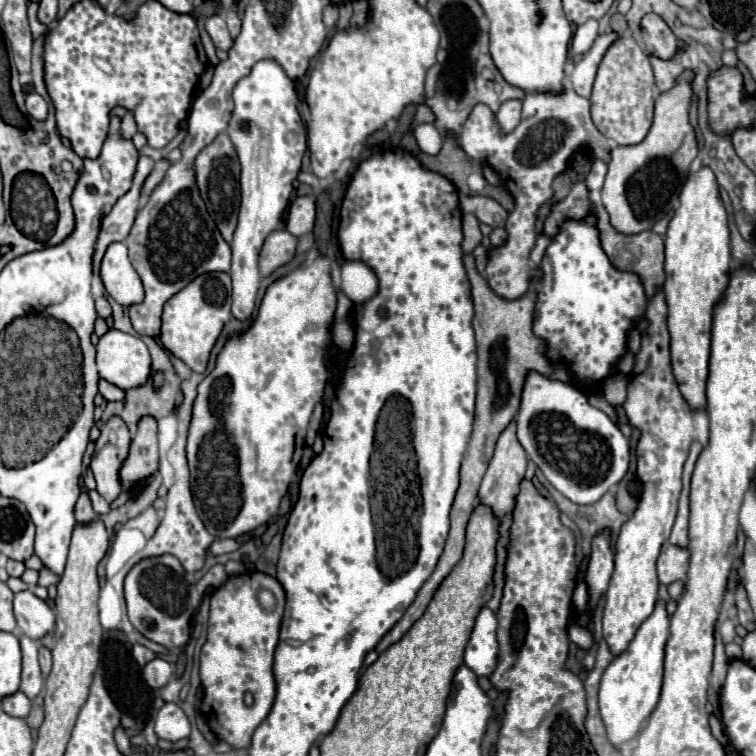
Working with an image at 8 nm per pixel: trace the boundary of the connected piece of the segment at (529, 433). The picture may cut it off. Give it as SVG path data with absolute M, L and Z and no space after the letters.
M530 372L522 392L520 412L516 416L518 422L518 440L528 452L528 458L542 470L548 482L570 498L576 504L594 504L598 502L612 486L616 486L626 470L630 460L630 446L628 440L622 436L618 426L598 408L594 408L586 394L574 386L560 384L558 380L548 380L538 372Z

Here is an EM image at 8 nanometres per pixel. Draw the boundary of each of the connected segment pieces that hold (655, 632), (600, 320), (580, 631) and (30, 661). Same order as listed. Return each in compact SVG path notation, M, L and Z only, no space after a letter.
M658 600L654 612L640 624L636 636L628 648L618 654L610 666L604 670L600 682L600 714L606 724L610 742L620 748L624 740L632 740L638 734L640 724L652 714L658 704L664 672L664 646L670 636L670 616L666 612L666 602Z
M592 216L584 218L584 224L564 224L560 234L556 234L548 246L540 268L544 278L536 300L534 334L548 342L548 356L552 360L564 360L572 368L580 386L590 386L600 382L600 378L608 378L616 360L626 352L626 336L630 328L644 318L646 294L644 288L640 288L640 280L630 272L612 268L608 256L604 256L604 250L600 248L596 220L592 220Z
M568 628L568 636L570 636L570 640L572 640L578 648L582 648L582 650L590 650L592 644L594 644L592 634L590 634L588 628Z
M20 636L20 648L22 648L22 682L20 692L24 692L30 700L34 700L42 690L42 674L38 666L38 642L28 640L28 636Z

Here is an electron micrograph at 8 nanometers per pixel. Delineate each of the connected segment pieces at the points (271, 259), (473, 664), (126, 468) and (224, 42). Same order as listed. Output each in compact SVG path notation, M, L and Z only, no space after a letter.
M274 230L260 252L260 274L270 276L276 268L288 264L294 258L298 238L288 230Z
M482 608L464 654L464 664L478 676L490 676L498 664L496 626L498 622L494 612L490 608Z
M146 416L138 424L136 438L132 440L130 454L120 470L124 488L130 488L134 482L144 480L146 476L158 470L158 428L156 420Z
M206 18L206 32L210 34L216 48L228 50L232 46L232 36L230 36L226 22L222 18Z

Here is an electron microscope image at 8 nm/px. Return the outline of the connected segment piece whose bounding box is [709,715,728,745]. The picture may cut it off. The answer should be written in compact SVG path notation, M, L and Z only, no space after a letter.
M710 715L709 717L709 726L713 736L721 744L726 745L728 743L728 739L723 732L723 725L714 715Z

